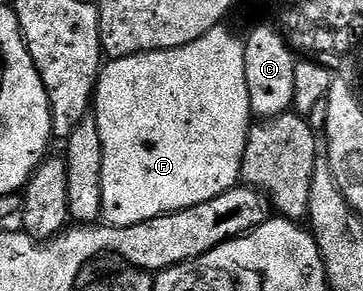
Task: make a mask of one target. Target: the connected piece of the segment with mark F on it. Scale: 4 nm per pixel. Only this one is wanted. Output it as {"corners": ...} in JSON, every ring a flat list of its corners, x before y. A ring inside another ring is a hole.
{"corners":[[224,27,211,29,201,39,176,49,162,49,156,53,138,53,132,57,116,57,102,66,99,84,95,86,93,98,93,116,101,131,101,147,103,148,103,166,101,167,101,214,108,225,129,227,133,223,145,223,145,219,157,219,157,215,176,213,189,207,197,207,197,203,209,203,209,199,217,199,225,191,234,189,240,184,241,163,245,155,247,134,253,124,253,114,249,103,249,87,245,83,245,44,239,41]]}

